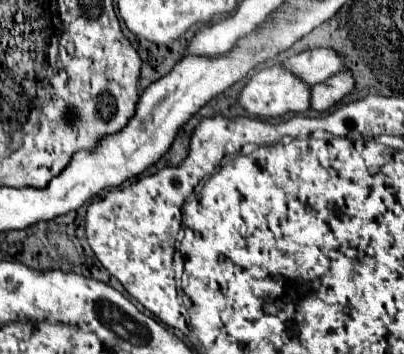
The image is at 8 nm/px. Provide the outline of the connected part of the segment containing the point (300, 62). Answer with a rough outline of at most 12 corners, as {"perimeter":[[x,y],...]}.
{"perimeter":[[315,48],[285,60],[309,86],[343,70],[333,48]]}

